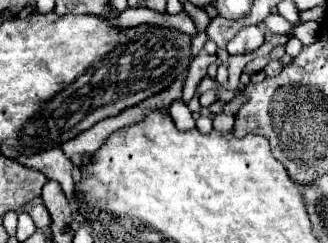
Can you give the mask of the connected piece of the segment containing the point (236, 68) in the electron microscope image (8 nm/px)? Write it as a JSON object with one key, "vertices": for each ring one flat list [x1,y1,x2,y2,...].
{"vertices":[[248,56,248,58,230,58,230,60,228,60,228,88,234,92,234,96,240,94,240,90,238,90,238,78,240,78,242,74,242,68,244,68,252,58,254,58,254,56]]}

